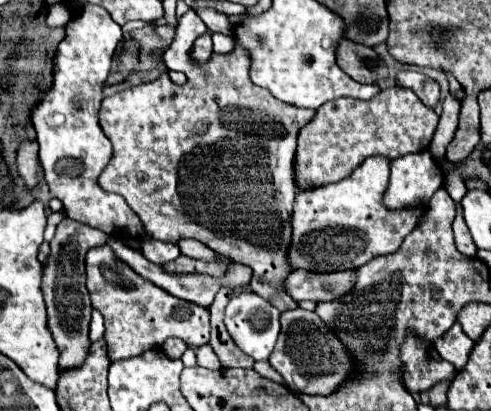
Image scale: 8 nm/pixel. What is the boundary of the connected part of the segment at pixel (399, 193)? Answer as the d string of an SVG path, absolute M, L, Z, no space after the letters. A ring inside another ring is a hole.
M428 151L398 157L390 167L390 185L384 193L384 205L388 209L428 205L430 197L444 181L440 167L432 161Z

